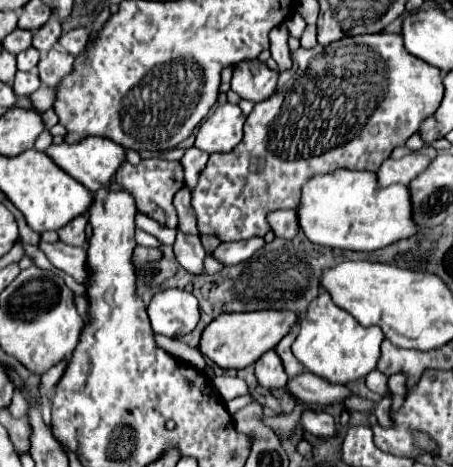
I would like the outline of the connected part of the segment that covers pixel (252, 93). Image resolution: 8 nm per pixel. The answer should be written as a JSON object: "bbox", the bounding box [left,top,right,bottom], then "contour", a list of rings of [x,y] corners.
{"bbox":[232,58,278,102],"contour":[[[258,58],[242,60],[240,64],[234,66],[232,90],[240,98],[258,102],[258,100],[266,100],[266,96],[274,94],[276,80],[278,80],[278,72],[270,70]]]}

